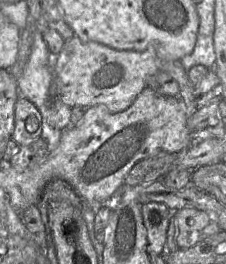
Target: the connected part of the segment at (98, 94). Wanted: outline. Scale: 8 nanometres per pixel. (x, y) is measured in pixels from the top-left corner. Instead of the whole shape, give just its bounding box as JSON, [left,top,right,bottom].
[54,36,197,117]

